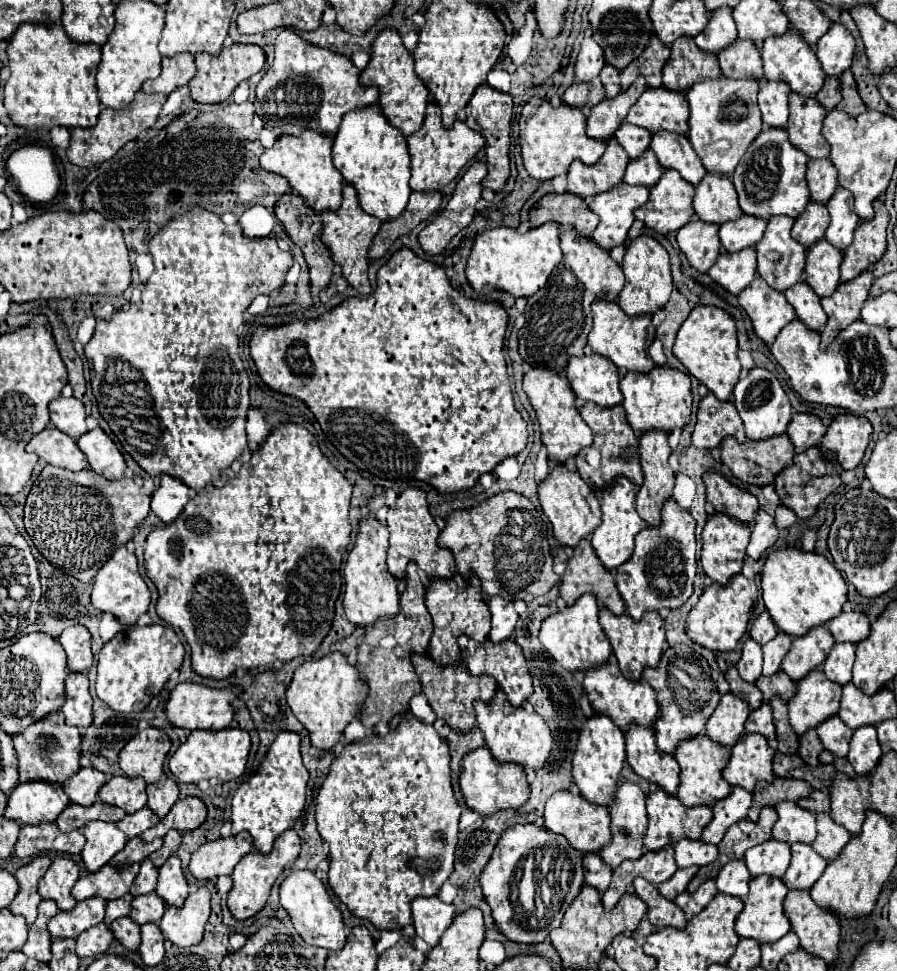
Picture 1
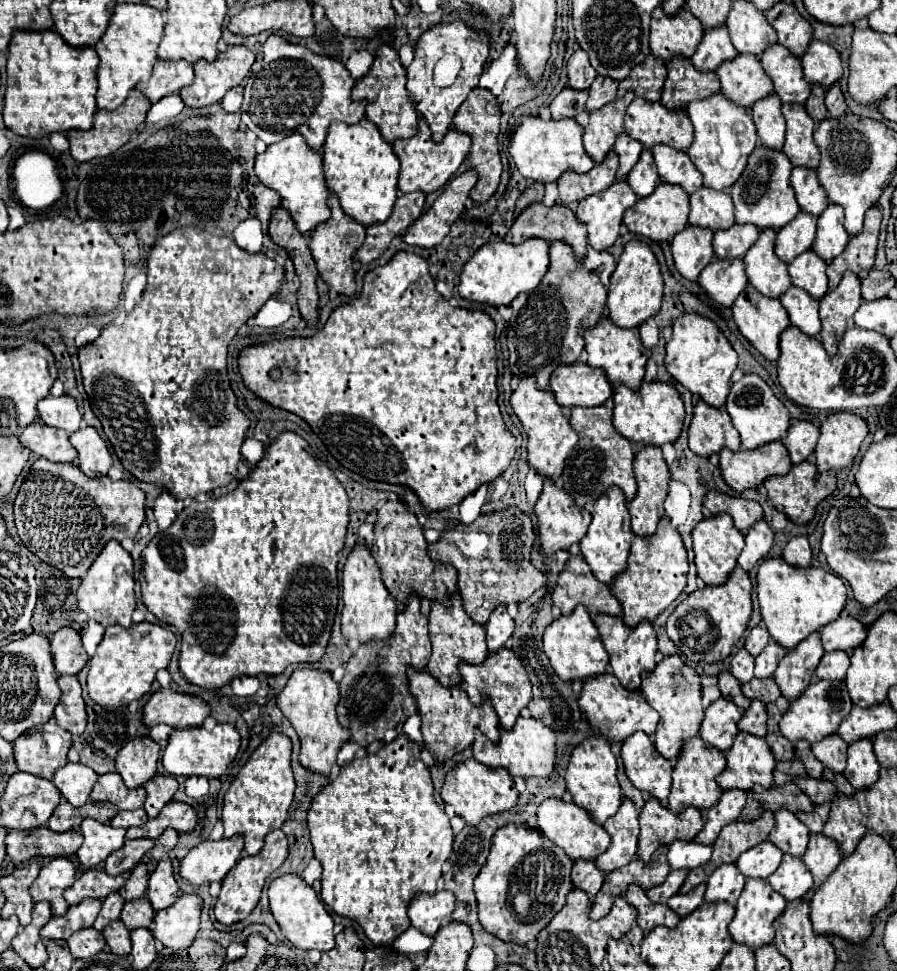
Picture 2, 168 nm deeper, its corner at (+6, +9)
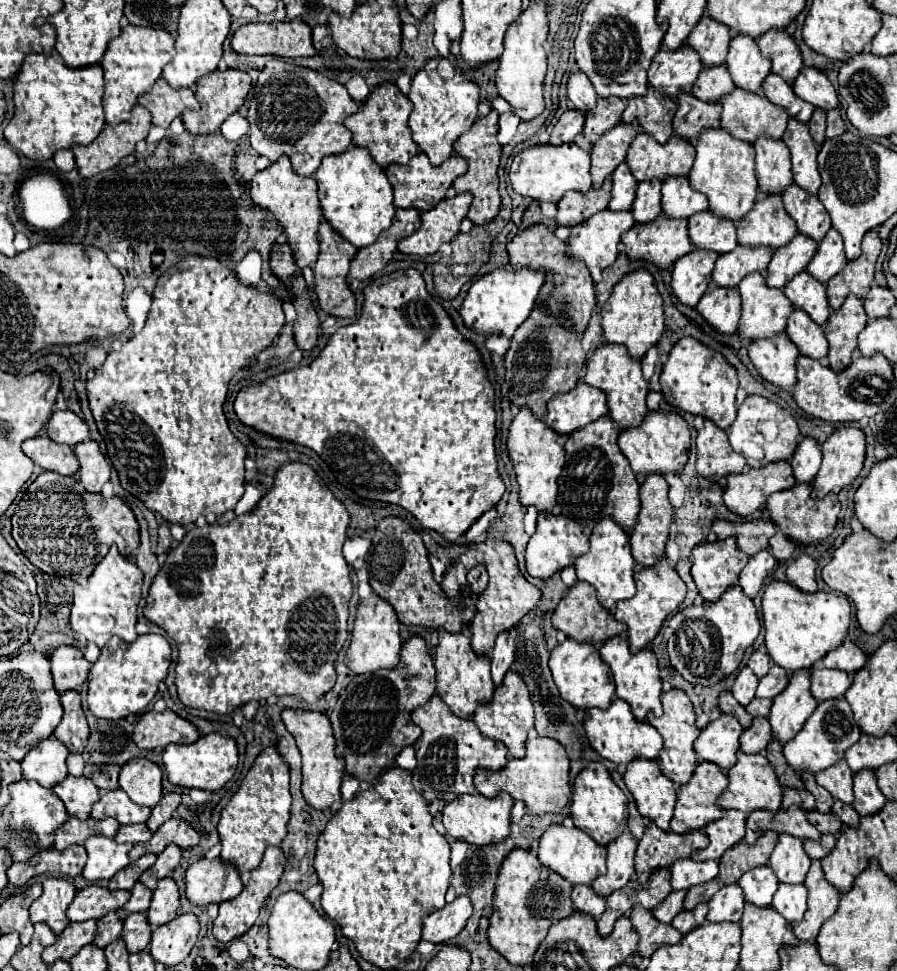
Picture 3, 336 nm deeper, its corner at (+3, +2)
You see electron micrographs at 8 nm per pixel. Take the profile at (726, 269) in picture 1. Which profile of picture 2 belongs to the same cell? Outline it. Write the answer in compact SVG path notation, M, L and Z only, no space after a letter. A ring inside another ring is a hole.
M712 261L698 277L702 291L724 307L732 307L736 297L746 289L744 265L740 261Z

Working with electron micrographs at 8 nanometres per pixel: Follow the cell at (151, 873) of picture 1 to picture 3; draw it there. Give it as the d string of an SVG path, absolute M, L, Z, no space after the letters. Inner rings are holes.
M137 882L131 890L129 902L125 904L125 910L127 912L147 912L149 902L151 902L151 890L143 882Z

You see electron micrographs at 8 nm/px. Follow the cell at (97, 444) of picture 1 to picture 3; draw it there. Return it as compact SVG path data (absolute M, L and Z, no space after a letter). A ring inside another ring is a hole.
M87 440L75 446L75 456L81 464L79 470L79 482L89 492L101 492L103 484L109 480L111 466L107 464L105 456L101 454L101 448L95 440Z

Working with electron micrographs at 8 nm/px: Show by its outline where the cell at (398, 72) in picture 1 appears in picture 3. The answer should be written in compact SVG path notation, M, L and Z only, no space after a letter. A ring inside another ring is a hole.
M387 82L373 88L373 92L361 104L361 108L345 120L345 126L353 132L353 142L367 148L375 158L375 162L387 168L391 162L407 164L419 152L419 146L415 144L407 122L409 114L411 102L407 100L407 96L397 88L397 84Z

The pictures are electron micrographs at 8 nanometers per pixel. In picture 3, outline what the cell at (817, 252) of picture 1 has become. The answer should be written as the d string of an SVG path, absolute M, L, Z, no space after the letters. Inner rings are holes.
M807 270L799 272L791 282L787 282L783 292L793 302L793 306L805 310L817 324L823 326L827 322L831 308L825 296L825 284L811 278Z

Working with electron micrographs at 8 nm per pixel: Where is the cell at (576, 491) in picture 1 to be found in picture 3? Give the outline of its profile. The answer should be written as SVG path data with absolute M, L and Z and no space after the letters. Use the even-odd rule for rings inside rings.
M541 512L539 520L537 520L537 530L531 536L531 540L527 544L527 552L525 552L527 572L535 578L549 578L557 570L571 566L577 560L577 556L585 554L587 550L589 550L589 536L583 532L583 528L579 524L575 524L567 516L555 516L555 514Z

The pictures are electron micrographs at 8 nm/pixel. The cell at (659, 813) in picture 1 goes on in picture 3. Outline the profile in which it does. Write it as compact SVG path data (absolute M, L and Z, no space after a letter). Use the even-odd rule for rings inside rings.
M649 824L635 854L637 882L645 884L655 868L671 866L677 858L689 858L693 850L707 848L707 844L709 840L701 830L675 834L663 832L657 824Z

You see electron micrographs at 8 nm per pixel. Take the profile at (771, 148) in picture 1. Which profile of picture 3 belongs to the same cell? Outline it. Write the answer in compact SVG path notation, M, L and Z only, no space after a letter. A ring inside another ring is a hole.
M763 196L755 200L755 208L751 208L749 216L737 222L737 240L745 246L769 246L779 248L785 246L799 230L795 222L787 216L783 208L781 196Z

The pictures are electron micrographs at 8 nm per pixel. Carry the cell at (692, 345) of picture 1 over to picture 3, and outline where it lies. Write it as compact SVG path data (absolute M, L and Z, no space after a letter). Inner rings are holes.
M683 336L681 340L675 342L667 362L663 364L659 382L665 400L675 408L687 410L691 414L701 414L713 420L723 430L727 430L735 420L735 412L737 412L735 392L739 386L737 370L725 360L723 354L701 344L693 336Z

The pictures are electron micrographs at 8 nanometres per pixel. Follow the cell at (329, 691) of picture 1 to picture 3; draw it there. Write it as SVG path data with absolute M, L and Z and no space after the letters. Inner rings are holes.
M285 708L281 712L281 718L287 726L287 730L293 734L301 756L303 756L303 796L305 800L317 808L325 810L331 808L337 800L341 800L341 778L343 778L343 758L335 754L335 736L331 728L331 720L325 712L309 712L309 710L295 710Z

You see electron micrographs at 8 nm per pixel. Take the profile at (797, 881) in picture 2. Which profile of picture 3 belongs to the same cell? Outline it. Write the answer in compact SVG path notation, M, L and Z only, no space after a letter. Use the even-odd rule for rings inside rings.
M779 884L773 896L773 908L785 916L789 922L803 918L807 908L807 888L805 884Z

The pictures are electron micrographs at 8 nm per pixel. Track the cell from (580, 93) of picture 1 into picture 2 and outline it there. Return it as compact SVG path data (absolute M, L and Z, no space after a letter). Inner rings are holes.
M566 87L562 89L554 101L550 103L550 113L552 119L564 119L564 117L576 117L582 111L582 107L578 107L578 99L576 99L576 91Z

